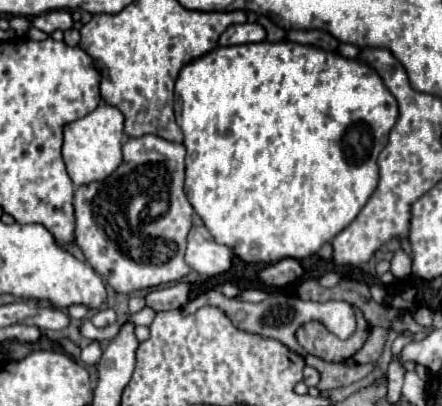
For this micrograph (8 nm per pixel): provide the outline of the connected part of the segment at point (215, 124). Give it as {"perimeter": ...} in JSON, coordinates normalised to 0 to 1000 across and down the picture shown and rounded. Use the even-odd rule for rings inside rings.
{"perimeter":[[[590,101],[590,106],[491,116],[468,135],[455,135],[432,155],[423,155],[396,202],[396,293],[419,333],[414,357],[423,362],[423,392],[419,392],[423,490],[437,505],[441,525],[459,539],[482,589],[505,603],[532,603],[532,628],[545,633],[550,643],[622,648],[645,633],[690,638],[717,623],[762,574],[771,574],[808,534],[808,525],[821,515],[821,505],[853,466],[857,416],[848,397],[867,372],[880,323],[898,303],[898,288],[903,288],[898,249],[876,224],[867,195],[853,185],[848,170],[812,155],[808,145],[776,145],[762,131],[744,131],[722,116],[681,111],[663,101],[627,101],[627,106]]]}

